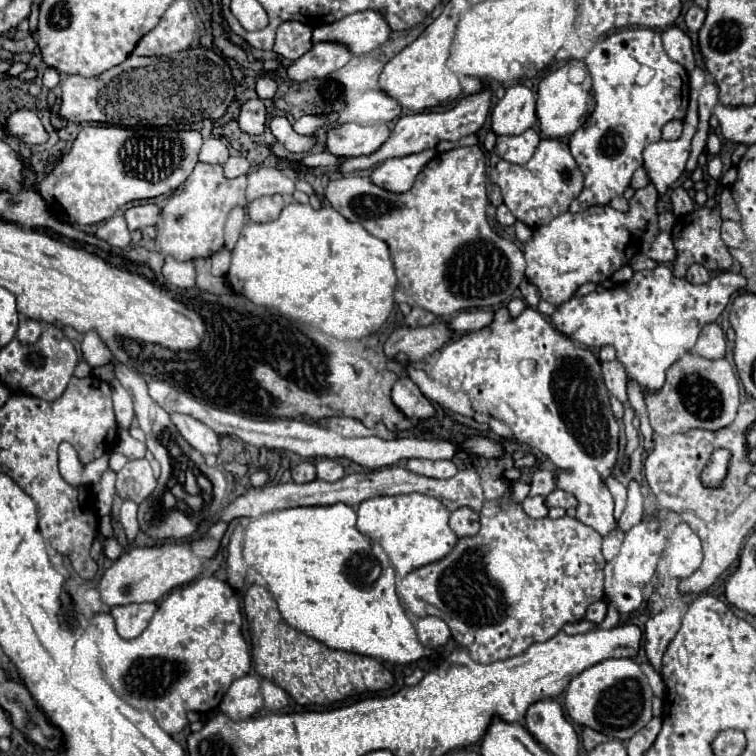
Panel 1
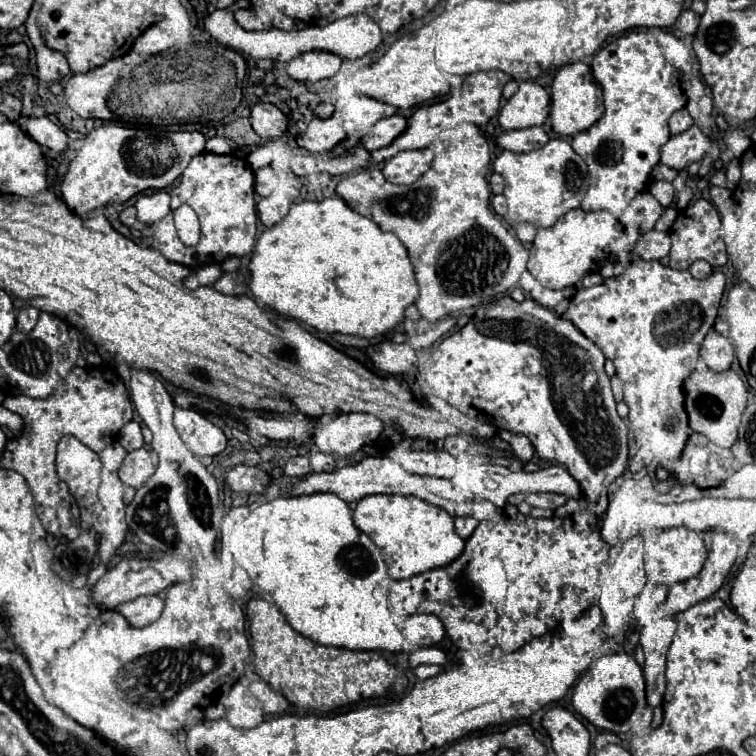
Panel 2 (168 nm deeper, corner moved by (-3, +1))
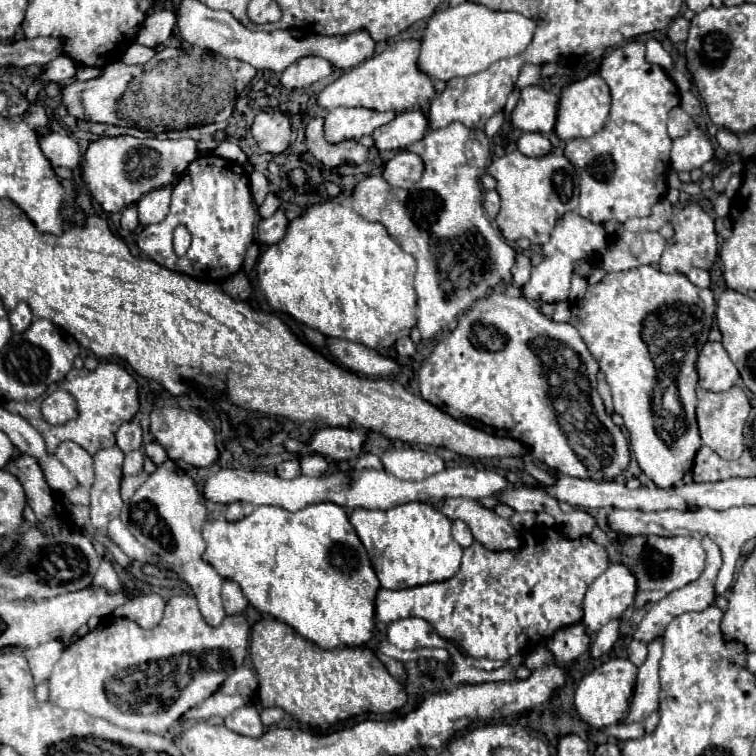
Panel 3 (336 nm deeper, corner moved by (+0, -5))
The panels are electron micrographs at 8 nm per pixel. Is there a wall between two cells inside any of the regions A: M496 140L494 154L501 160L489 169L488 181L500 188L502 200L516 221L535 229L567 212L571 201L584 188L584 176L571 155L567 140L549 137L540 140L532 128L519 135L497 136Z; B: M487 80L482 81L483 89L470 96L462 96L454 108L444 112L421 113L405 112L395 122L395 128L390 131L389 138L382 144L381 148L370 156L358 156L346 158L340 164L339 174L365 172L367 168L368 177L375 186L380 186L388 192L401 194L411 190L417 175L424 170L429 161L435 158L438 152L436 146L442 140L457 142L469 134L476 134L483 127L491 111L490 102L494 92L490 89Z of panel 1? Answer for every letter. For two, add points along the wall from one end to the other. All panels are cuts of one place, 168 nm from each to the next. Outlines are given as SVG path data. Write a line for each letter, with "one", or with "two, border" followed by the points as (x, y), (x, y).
A: two, border (540, 140), (532, 156), (524, 163), (510, 163), (501, 159)
B: two, border (435, 149), (424, 149), (418, 153), (392, 157), (378, 162), (368, 170)

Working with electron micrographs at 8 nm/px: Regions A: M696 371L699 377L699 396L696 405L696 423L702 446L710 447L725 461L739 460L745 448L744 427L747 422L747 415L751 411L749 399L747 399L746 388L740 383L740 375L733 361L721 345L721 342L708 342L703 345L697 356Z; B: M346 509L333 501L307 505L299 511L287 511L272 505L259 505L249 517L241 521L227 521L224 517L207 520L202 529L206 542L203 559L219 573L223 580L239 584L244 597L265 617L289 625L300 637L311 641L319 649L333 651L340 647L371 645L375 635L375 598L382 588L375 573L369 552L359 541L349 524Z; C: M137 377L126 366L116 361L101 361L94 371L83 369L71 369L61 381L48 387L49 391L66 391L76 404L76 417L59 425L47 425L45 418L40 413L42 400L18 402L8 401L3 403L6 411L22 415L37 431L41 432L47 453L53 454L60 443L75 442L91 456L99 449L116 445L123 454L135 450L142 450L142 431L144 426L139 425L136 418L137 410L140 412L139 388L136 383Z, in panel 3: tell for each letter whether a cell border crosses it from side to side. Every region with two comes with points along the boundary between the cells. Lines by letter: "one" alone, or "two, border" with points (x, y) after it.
A: two, border (739, 383), (732, 384), (724, 390), (711, 391), (702, 389), (699, 391)
B: one
C: two, border (135, 418), (125, 421), (118, 428), (114, 435), (114, 444)

